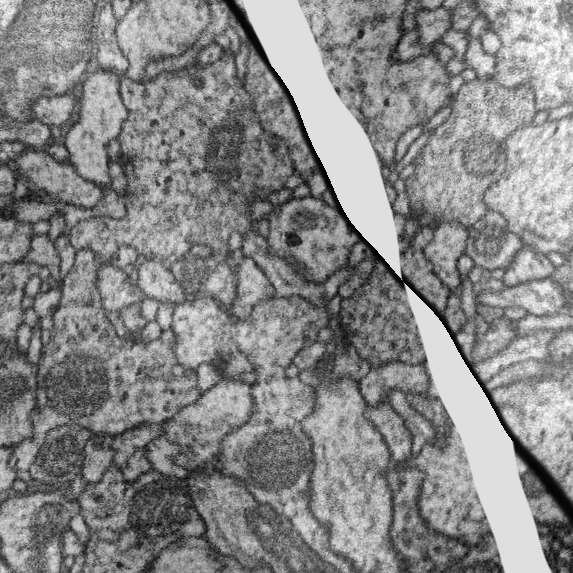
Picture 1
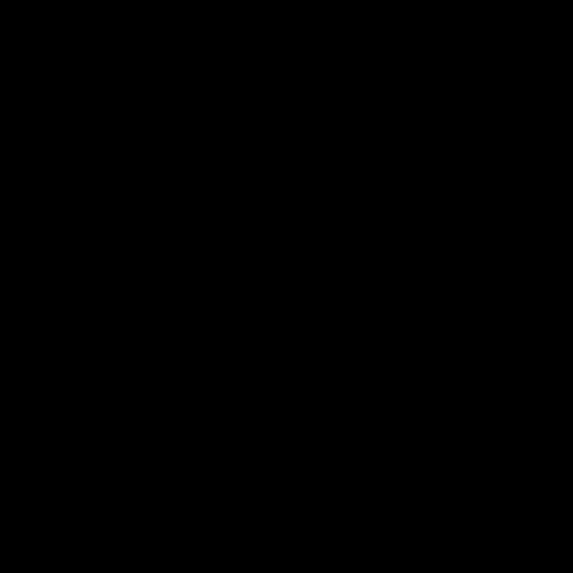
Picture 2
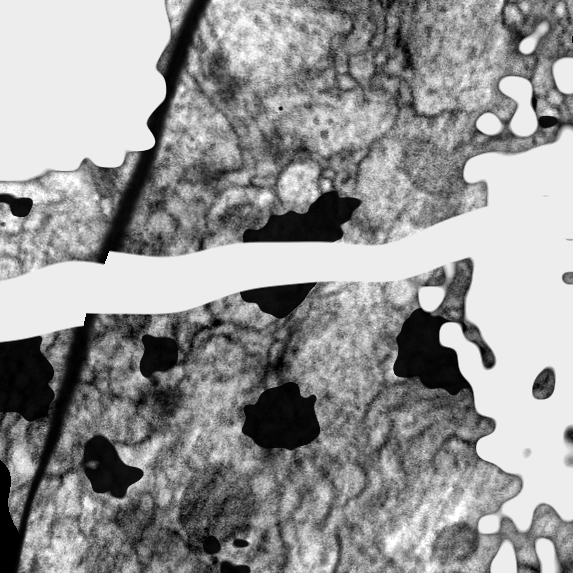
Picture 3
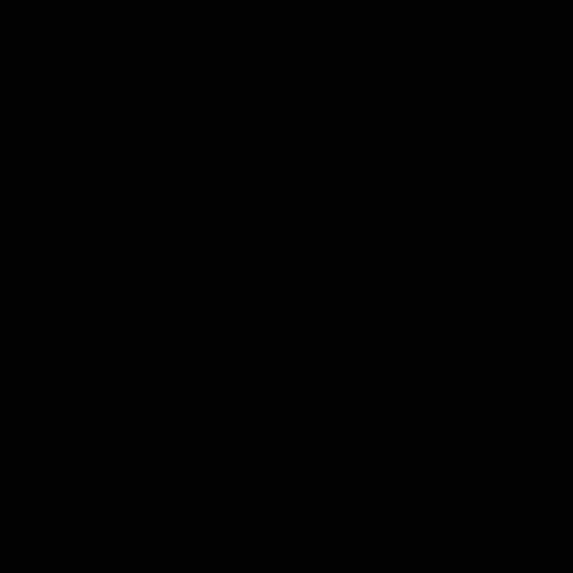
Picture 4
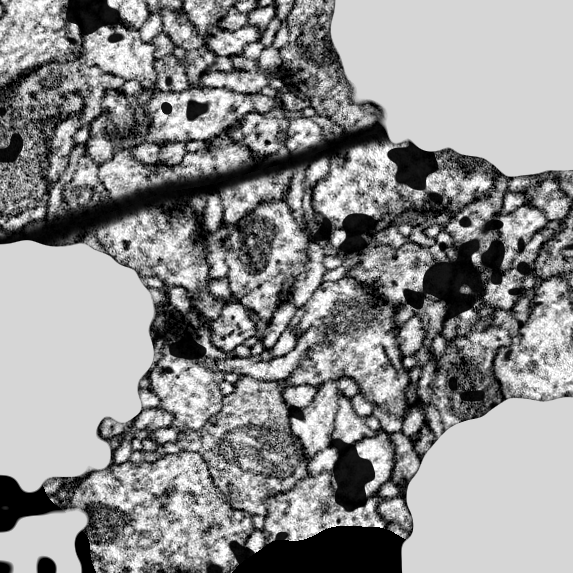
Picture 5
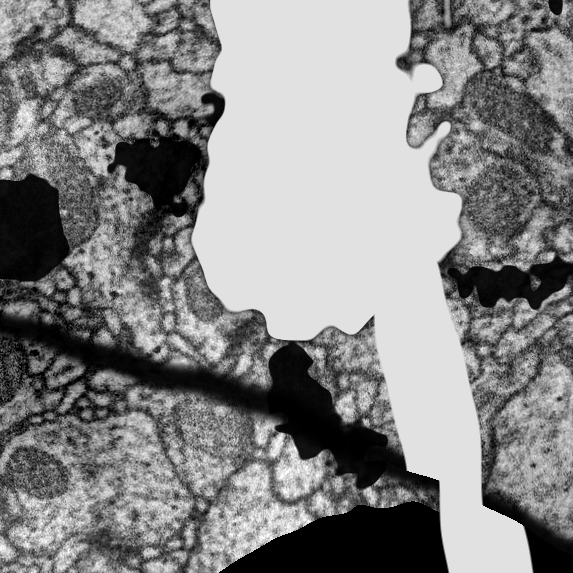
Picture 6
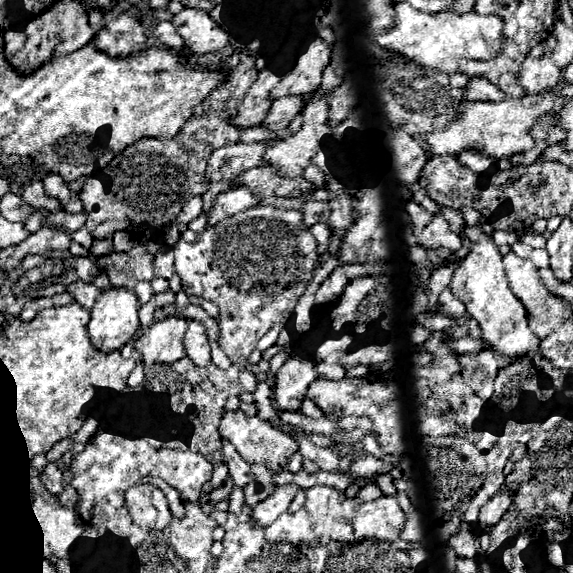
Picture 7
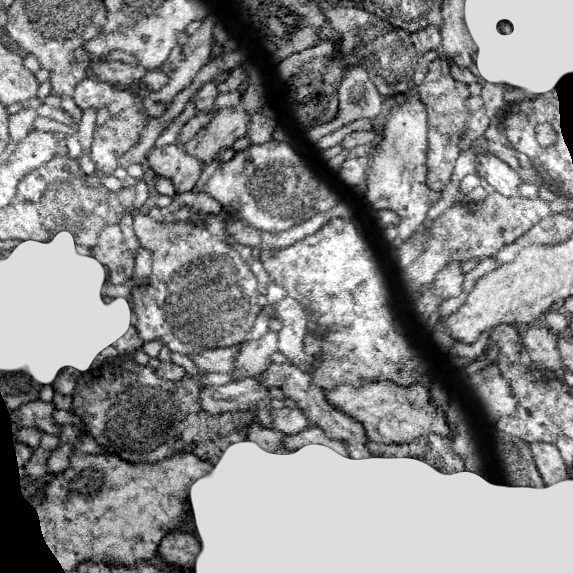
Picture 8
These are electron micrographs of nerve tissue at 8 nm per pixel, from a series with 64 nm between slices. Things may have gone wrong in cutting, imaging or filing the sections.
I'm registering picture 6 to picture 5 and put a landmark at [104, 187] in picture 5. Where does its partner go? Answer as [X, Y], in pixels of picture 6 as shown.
[74, 149]

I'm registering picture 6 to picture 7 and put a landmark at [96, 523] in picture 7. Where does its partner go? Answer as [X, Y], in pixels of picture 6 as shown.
[101, 526]

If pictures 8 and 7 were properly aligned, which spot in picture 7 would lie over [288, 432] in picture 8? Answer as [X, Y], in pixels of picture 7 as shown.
[289, 95]

